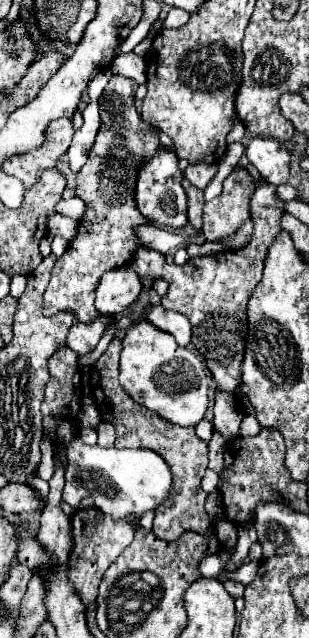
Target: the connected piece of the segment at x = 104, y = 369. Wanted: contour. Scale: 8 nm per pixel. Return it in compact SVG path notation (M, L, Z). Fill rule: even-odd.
M114 337L108 345L108 349L102 353L102 357L92 367L92 379L94 379L94 397L96 405L102 411L102 419L112 423L116 429L116 447L148 447L154 449L158 455L164 457L164 461L170 465L174 473L174 493L172 501L164 503L164 507L156 509L154 517L154 533L164 541L174 541L186 531L196 531L202 535L214 533L214 521L204 511L206 493L200 487L202 475L208 467L208 445L196 435L194 427L176 427L174 423L168 423L166 419L160 419L156 413L148 411L146 407L140 407L134 403L120 387L118 383L118 361L120 361L120 349L122 339Z

